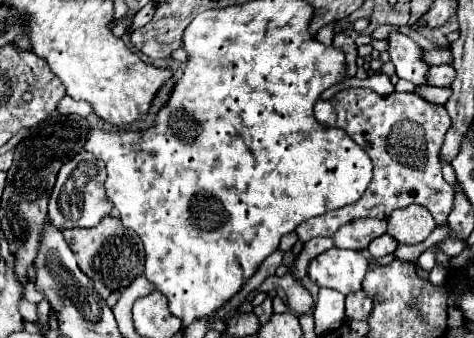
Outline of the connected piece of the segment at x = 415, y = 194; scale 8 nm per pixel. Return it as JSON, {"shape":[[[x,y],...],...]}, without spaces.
{"shape":[[[345,88],[329,100],[319,100],[315,104],[315,118],[325,126],[343,128],[369,154],[373,160],[373,178],[367,192],[363,192],[355,204],[299,224],[297,234],[301,242],[317,236],[333,236],[343,224],[355,218],[371,216],[385,220],[393,210],[409,204],[425,206],[437,224],[447,222],[455,200],[455,188],[445,182],[439,162],[445,132],[451,128],[451,118],[443,106],[431,104],[415,92],[379,96],[369,88]]]}

